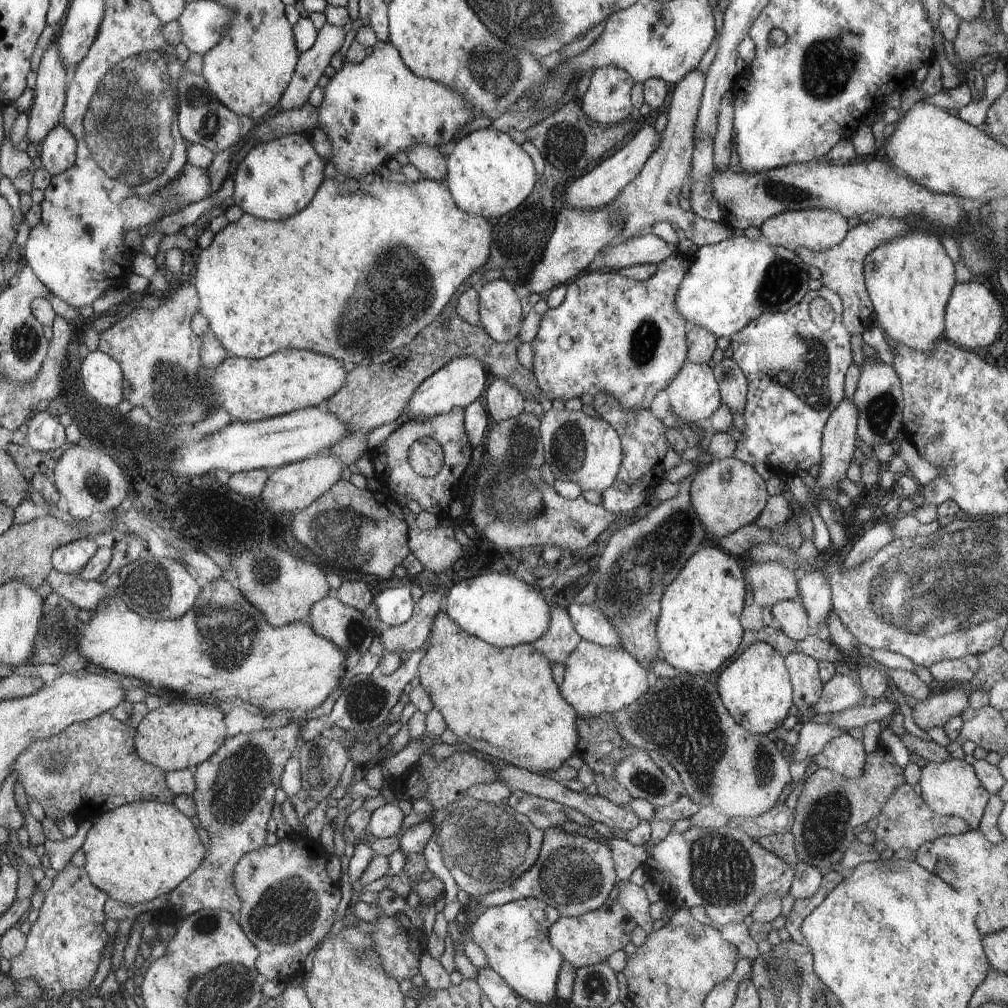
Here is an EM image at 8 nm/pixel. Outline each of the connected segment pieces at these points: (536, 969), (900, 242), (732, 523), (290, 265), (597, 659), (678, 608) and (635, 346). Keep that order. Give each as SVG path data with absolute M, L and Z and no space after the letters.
M524 898L503 906L479 909L469 928L470 939L485 953L487 964L507 986L536 1006L546 1006L554 998L563 957L549 942L550 926L561 918L559 911L539 899Z
M910 230L868 254L863 265L879 328L892 343L928 351L946 329L946 307L956 284L954 262L932 230Z
M736 458L714 459L693 476L691 504L707 532L726 537L754 523L770 500L765 481L755 468Z
M339 173L335 178L323 182L311 204L308 210L302 210L299 214L282 221L268 221L244 213L237 222L228 224L224 230L218 232L212 244L206 250L202 249L198 262L192 263L193 275L190 278L197 294L200 294L199 313L208 319L210 334L222 344L230 356L262 359L285 349L305 349L327 355L350 366L357 366L366 358L373 359L384 352L402 350L404 346L415 341L432 322L438 320L438 316L455 296L458 286L476 270L484 267L494 244L494 226L487 218L462 211L442 181L434 179L421 179L419 182L407 180L399 184L376 173L358 177L348 177Z
M582 640L565 661L566 677L559 690L582 719L612 716L626 709L648 690L648 665L622 647L604 647Z
M701 547L684 564L678 577L667 587L662 597L662 613L659 615L656 630L659 640L659 656L681 673L710 676L724 662L728 662L742 641L740 614L744 608L746 582L740 564L730 554L718 547Z
M679 252L660 262L658 272L645 282L617 272L592 271L567 285L564 302L542 316L540 331L531 343L535 355L531 371L539 390L552 401L560 399L565 402L583 394L594 397L604 392L616 398L625 409L649 409L656 394L666 390L688 362L690 323L677 309L677 296L691 264L692 256Z

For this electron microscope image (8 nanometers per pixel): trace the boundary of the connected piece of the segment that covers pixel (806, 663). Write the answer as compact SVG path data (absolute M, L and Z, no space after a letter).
M790 653L785 662L792 680L794 704L799 710L797 717L804 724L816 714L812 708L821 700L823 683L819 678L819 662L803 653Z

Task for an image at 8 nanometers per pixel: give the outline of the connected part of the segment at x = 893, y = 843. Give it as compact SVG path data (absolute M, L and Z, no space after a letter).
M905 783L896 788L895 793L880 810L878 828L874 830L874 834L876 841L882 842L888 849L895 852L901 848L918 851L920 846L933 842L936 838L945 835L960 835L968 830L970 828L962 818L935 814L930 810L930 805L924 802L922 796L918 796L913 791L913 786Z

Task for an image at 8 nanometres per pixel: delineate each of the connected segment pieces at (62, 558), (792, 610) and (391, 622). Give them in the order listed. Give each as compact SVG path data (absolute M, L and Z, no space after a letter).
M84 538L70 542L52 554L52 568L68 575L78 575L97 551L99 549L94 539Z
M800 600L779 601L772 607L773 618L780 622L780 630L791 640L802 641L808 635L810 621Z
M408 586L380 592L373 599L372 605L373 613L388 627L405 624L412 617L415 608L411 588Z

